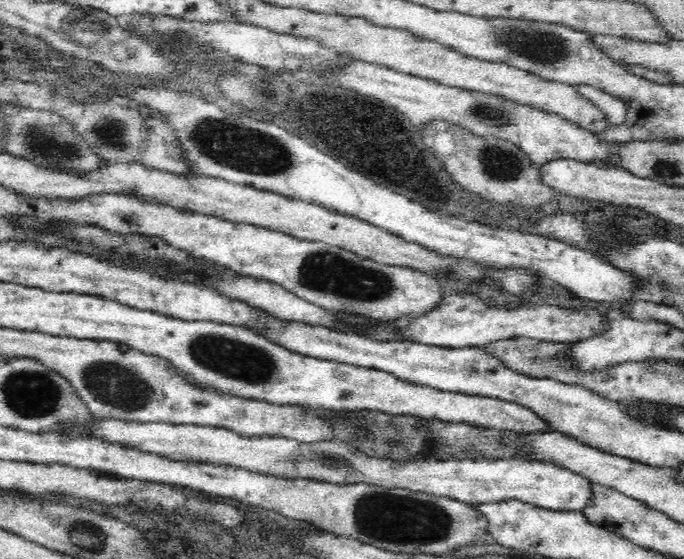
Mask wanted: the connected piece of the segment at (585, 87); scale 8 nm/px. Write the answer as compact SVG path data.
M576 84L578 92L590 99L600 110L606 113L612 127L624 124L629 113L629 102L621 96L614 96L589 84Z

